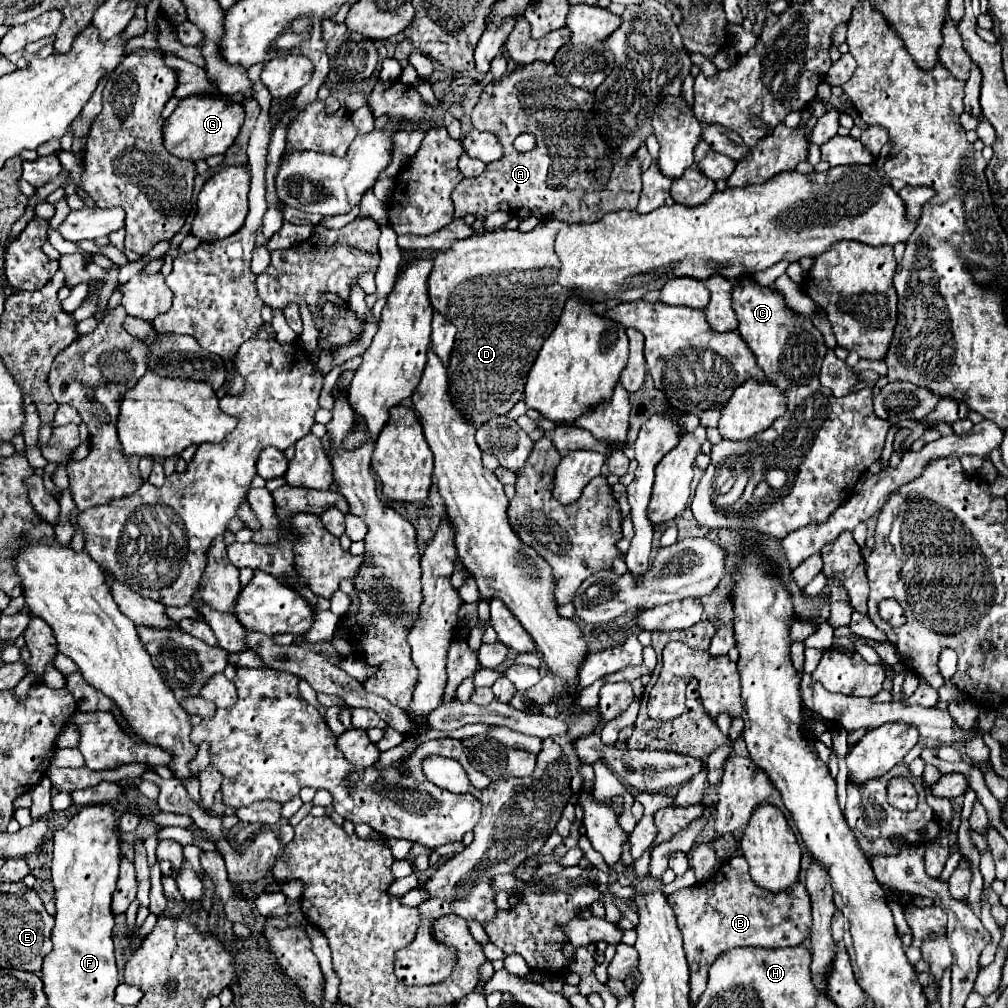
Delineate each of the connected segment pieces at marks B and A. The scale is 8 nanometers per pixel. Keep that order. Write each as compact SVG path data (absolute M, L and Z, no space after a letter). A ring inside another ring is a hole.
M742 856L730 858L730 862L724 862L716 872L718 876L714 876L712 882L702 882L700 886L694 884L694 886L676 890L668 898L680 932L684 936L684 952L690 966L690 1002L692 1004L696 1004L700 994L706 990L708 968L722 952L736 946L760 946L760 948L798 946L808 938L808 928L812 926L810 900L808 900L808 892L804 884L796 884L794 890L780 892L780 894L764 892L762 888L756 888L756 884L752 884L752 878L748 876L748 862Z
M532 62L526 66L516 66L508 70L502 78L486 84L478 104L472 110L472 124L478 130L492 132L498 138L498 142L504 146L504 156L496 162L490 162L480 176L462 180L456 186L452 194L455 218L463 218L467 214L479 214L486 217L498 211L498 206L502 202L508 202L510 212L518 216L520 220L536 216L540 220L556 218L568 224L596 222L604 214L616 212L616 210L636 210L638 196L642 192L640 162L636 160L636 156L632 156L632 160L620 160L612 156L614 152L608 148L608 144L604 144L604 140L600 140L600 132L594 124L592 104L594 104L592 94L568 84L564 78L556 74L554 64L546 64L546 62ZM520 132L530 132L536 136L536 142L538 142L536 150L526 152L526 154L520 154L514 150L512 142ZM600 156L612 162L612 176L608 184L602 184L594 178L596 162L600 160Z

